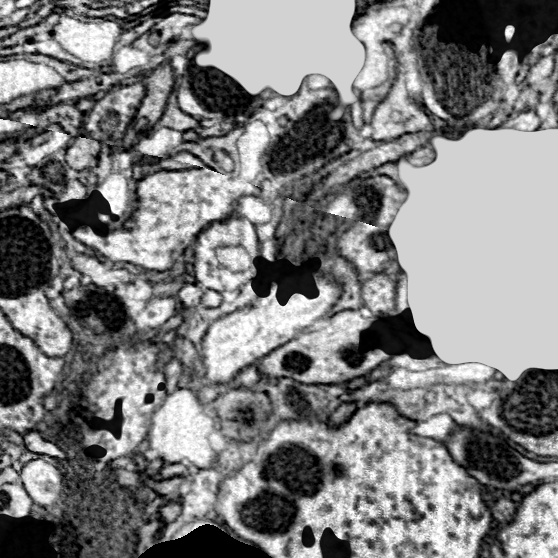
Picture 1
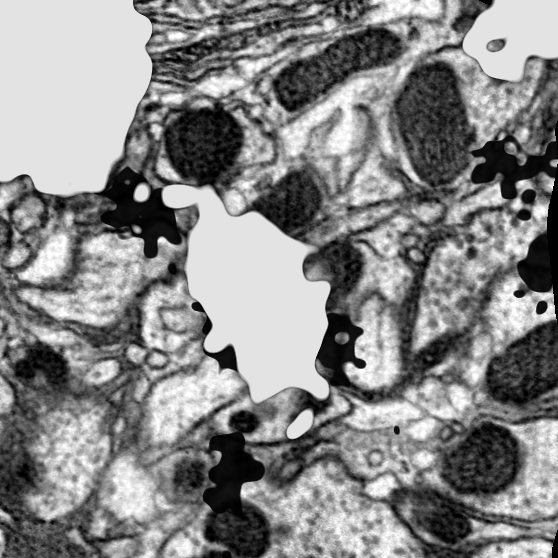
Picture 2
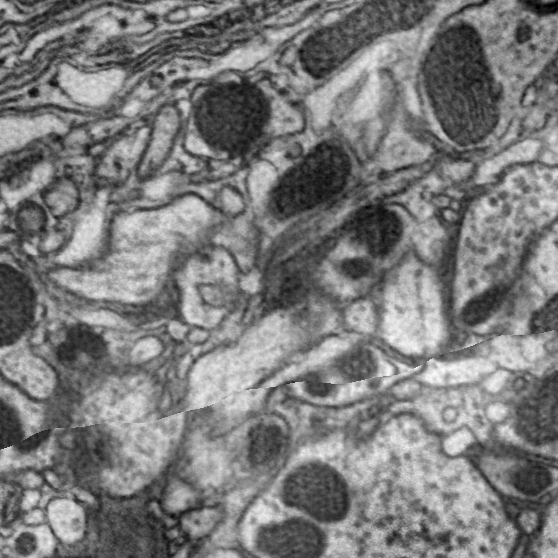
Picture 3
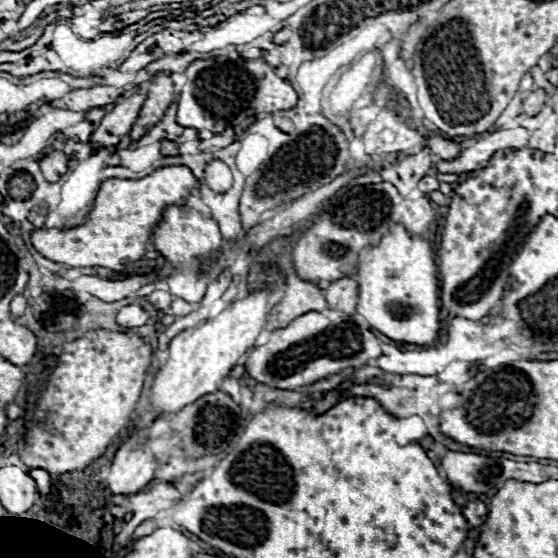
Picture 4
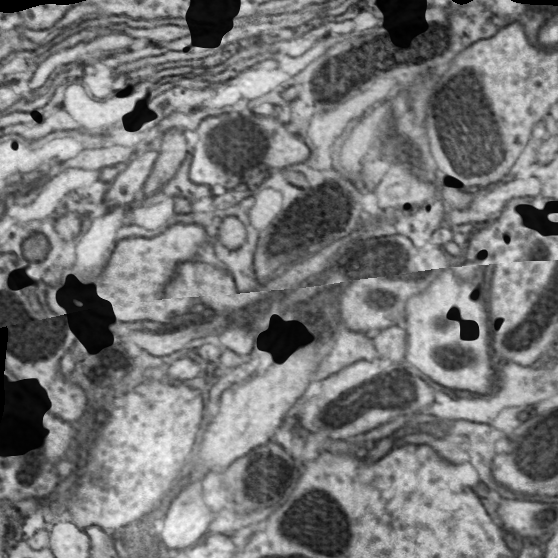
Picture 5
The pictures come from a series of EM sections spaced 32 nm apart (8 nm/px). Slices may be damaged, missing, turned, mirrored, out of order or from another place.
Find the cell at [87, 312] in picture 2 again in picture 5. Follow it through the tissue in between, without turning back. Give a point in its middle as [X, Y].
[130, 290]

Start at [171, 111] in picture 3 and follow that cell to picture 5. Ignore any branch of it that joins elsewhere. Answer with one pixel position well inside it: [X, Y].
[174, 147]

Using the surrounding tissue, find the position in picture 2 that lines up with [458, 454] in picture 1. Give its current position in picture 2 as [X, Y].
[403, 514]

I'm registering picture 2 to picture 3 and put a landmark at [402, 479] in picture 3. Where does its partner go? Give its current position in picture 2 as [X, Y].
[324, 520]

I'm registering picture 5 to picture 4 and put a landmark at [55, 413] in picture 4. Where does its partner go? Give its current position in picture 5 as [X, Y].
[108, 468]

